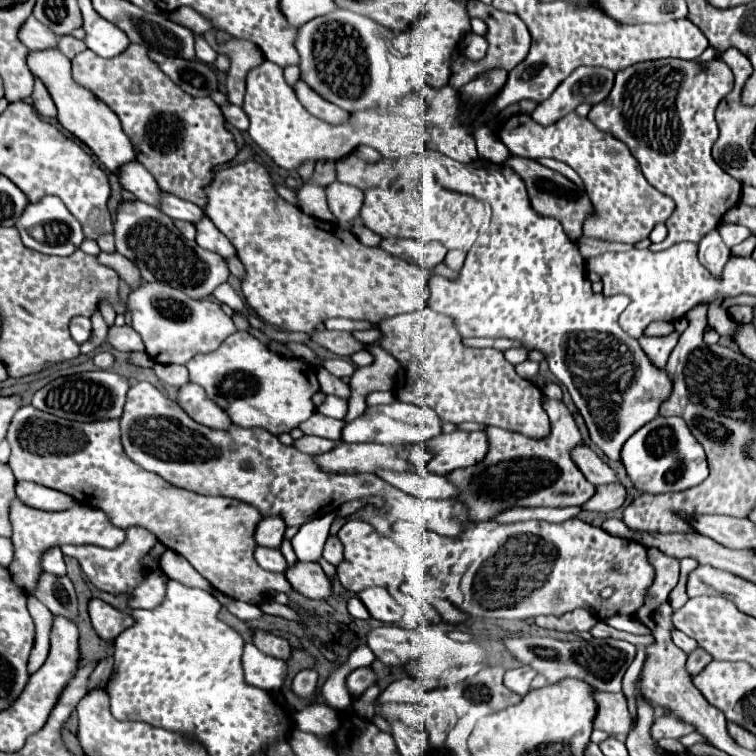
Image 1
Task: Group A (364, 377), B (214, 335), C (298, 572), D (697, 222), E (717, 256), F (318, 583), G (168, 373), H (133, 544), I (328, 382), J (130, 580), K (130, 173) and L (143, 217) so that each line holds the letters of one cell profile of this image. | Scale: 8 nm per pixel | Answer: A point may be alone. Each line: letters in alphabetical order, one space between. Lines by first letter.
A
B
C F
D
E
G
H J
I
K
L

